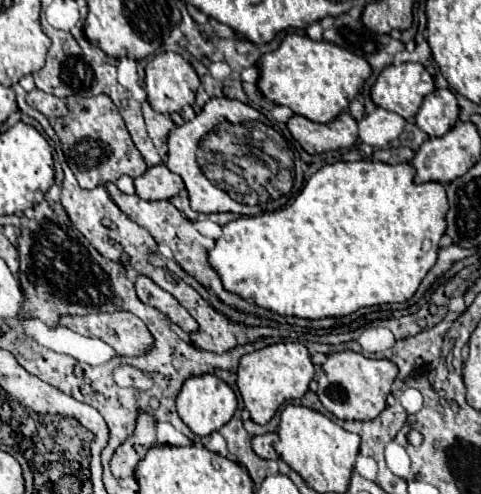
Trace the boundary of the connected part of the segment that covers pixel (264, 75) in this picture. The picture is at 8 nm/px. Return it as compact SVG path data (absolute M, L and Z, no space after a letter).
M288 34L280 48L274 52L268 52L260 58L258 62L260 66L260 80L258 80L258 88L260 92L274 104L282 104L288 106L294 114L306 116L312 122L320 122L326 124L330 120L334 120L338 114L348 110L350 100L358 94L358 90L362 88L364 80L372 74L370 64L364 58L358 58L356 54L348 52L346 48L340 48L336 44L330 42L316 42L304 34Z

